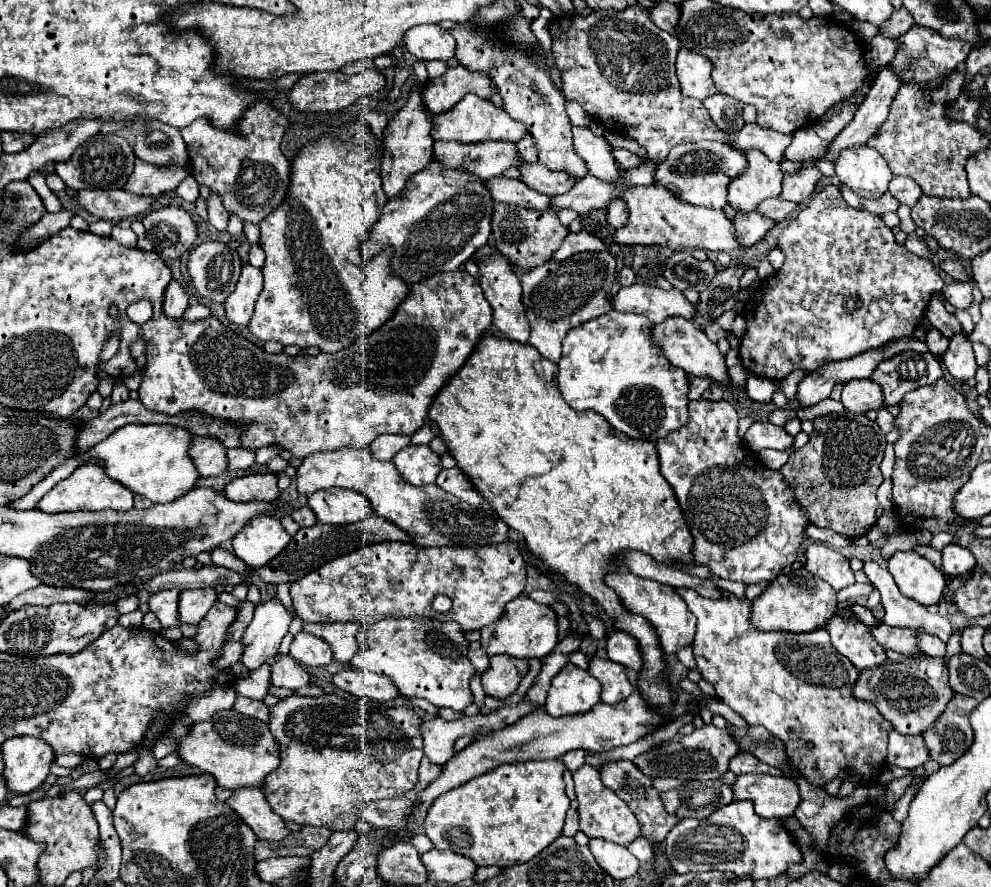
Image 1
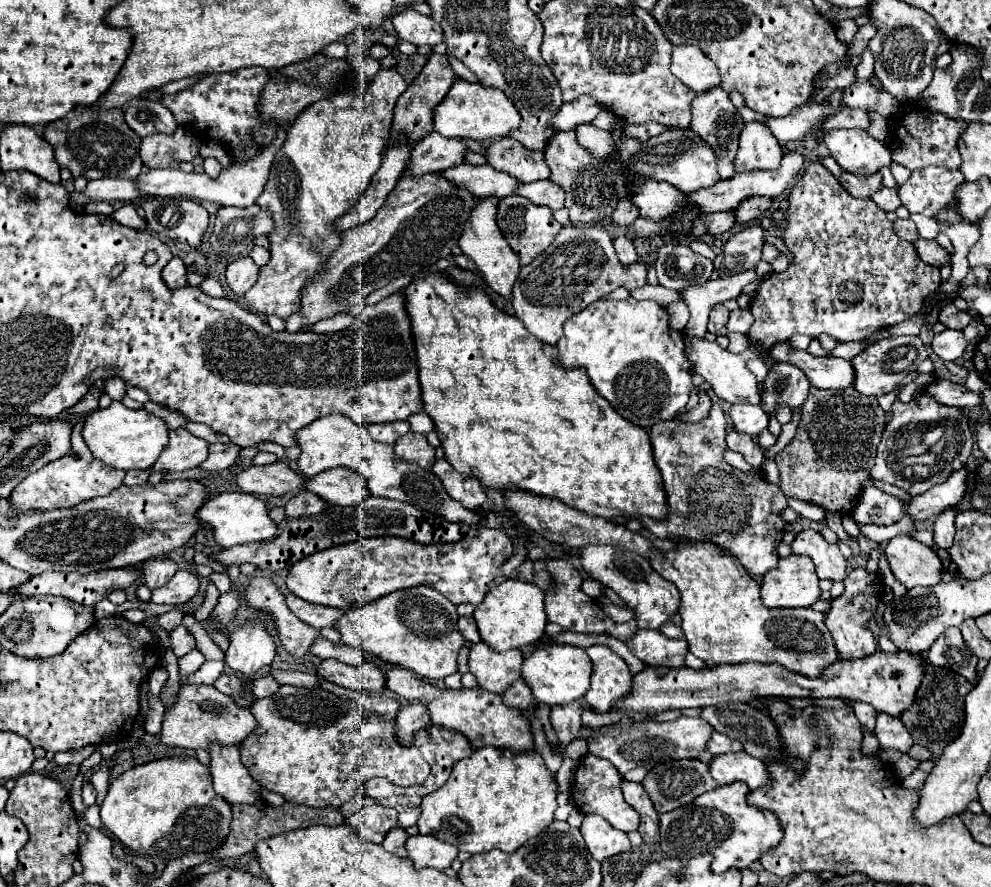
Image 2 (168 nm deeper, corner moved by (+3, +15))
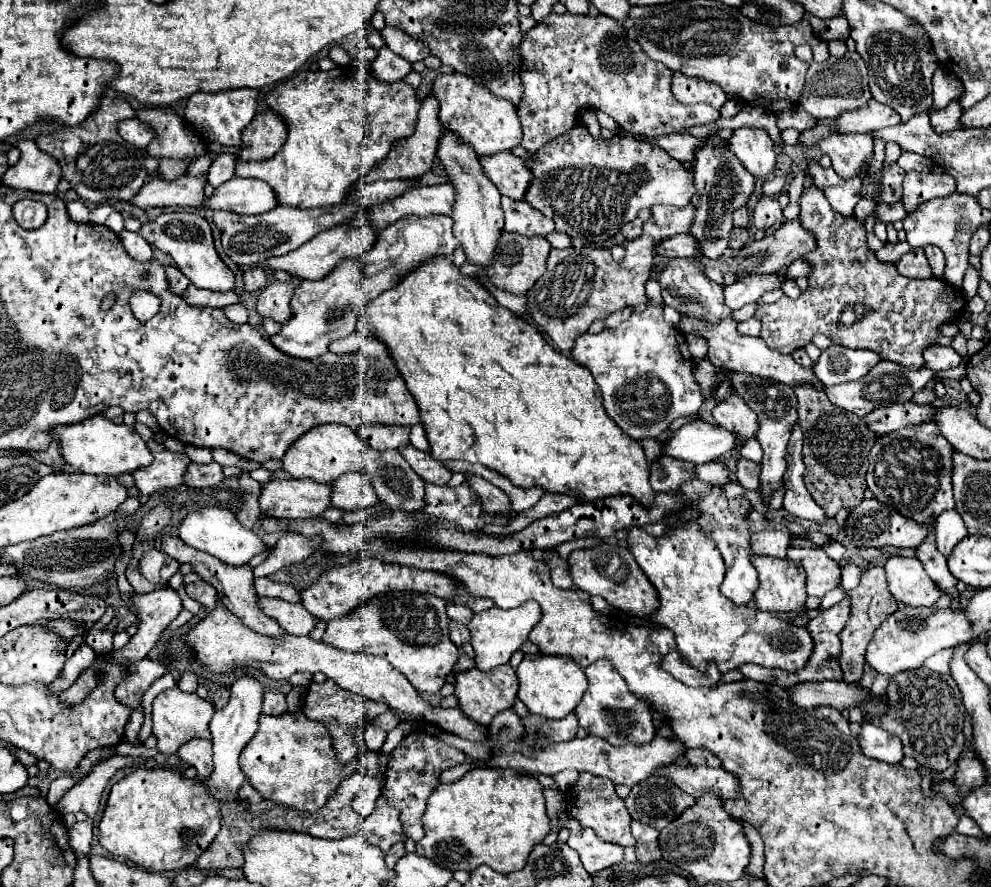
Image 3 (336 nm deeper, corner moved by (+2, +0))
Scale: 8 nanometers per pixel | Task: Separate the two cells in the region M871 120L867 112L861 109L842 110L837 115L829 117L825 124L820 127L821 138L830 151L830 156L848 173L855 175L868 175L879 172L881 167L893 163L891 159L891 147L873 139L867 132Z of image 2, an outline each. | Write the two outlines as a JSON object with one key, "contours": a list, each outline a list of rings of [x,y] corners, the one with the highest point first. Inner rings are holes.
{"contours":[[[[861,109],[842,110],[837,115],[829,117],[825,124],[820,127],[820,133],[828,132],[830,129],[869,129],[871,125],[870,116],[867,112]]],[[[830,129],[821,138],[830,156],[848,173],[868,175],[893,163],[891,147],[873,139],[865,129]]]]}

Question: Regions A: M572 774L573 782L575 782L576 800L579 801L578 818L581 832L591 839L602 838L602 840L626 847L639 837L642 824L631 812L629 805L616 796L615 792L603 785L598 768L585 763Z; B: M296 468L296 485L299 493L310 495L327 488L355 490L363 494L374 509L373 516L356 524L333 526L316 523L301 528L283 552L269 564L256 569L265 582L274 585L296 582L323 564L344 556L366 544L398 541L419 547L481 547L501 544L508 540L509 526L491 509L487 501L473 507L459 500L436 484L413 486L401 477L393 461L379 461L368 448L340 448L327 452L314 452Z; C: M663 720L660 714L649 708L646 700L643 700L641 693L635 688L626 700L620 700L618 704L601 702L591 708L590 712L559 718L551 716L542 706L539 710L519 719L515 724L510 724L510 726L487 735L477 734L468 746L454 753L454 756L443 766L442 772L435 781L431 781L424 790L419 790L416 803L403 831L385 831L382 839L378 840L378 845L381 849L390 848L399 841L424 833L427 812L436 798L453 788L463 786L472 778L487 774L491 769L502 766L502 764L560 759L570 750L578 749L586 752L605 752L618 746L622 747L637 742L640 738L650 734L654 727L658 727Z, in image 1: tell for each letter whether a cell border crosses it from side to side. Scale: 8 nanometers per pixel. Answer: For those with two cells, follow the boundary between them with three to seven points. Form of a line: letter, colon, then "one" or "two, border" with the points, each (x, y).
A: one
B: two, border (374, 514), (398, 527), (410, 542)
C: one

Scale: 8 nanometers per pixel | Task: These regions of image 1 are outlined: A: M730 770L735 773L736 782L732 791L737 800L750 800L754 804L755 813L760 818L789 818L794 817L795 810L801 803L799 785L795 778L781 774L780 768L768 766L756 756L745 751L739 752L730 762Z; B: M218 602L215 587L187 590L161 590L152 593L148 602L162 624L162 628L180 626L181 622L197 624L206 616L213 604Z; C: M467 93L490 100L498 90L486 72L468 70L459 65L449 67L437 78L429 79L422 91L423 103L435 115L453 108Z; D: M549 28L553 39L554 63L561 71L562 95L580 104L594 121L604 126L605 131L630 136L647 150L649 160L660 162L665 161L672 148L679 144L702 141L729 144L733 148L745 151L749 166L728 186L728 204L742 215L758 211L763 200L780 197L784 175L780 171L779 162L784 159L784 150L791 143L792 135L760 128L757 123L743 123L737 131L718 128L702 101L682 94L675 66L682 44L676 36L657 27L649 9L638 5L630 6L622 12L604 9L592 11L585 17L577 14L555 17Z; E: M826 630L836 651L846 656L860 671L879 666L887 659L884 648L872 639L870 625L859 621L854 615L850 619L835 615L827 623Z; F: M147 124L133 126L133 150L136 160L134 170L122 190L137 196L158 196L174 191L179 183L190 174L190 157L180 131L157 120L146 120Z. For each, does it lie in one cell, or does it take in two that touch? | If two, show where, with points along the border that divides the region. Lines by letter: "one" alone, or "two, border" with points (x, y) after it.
A: two, border (781, 774), (749, 772), (737, 775)
B: two, border (180, 591), (178, 595), (178, 616), (181, 621)
C: one
D: two, border (745, 151), (760, 150), (769, 159), (778, 163)
E: one
F: two, border (136, 159), (142, 159), (146, 163), (156, 166), (188, 167)

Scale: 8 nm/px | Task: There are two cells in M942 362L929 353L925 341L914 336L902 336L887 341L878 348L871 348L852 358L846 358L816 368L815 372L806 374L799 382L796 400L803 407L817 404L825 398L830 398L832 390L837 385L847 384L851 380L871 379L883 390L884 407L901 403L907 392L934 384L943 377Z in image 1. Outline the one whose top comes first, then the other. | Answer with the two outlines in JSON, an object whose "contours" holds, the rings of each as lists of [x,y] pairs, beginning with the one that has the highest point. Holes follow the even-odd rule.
{"contours":[[[[902,336],[889,340],[878,348],[871,348],[869,351],[863,352],[856,357],[852,356],[852,358],[825,364],[820,368],[816,368],[815,372],[806,374],[805,378],[799,382],[796,400],[798,400],[803,407],[817,404],[822,400],[825,400],[825,398],[830,398],[830,394],[835,386],[847,384],[847,382],[851,380],[870,379],[871,374],[875,372],[875,368],[878,368],[880,363],[890,360],[893,356],[897,356],[899,353],[905,351],[922,354],[928,351],[928,347],[927,344],[925,344],[925,341],[919,340],[914,336]]],[[[905,351],[880,363],[879,367],[875,368],[875,372],[871,374],[870,379],[879,384],[883,390],[884,407],[886,408],[901,403],[907,392],[921,388],[921,386],[934,384],[939,378],[944,378],[941,364],[940,359],[937,359],[929,351],[922,354]]]]}

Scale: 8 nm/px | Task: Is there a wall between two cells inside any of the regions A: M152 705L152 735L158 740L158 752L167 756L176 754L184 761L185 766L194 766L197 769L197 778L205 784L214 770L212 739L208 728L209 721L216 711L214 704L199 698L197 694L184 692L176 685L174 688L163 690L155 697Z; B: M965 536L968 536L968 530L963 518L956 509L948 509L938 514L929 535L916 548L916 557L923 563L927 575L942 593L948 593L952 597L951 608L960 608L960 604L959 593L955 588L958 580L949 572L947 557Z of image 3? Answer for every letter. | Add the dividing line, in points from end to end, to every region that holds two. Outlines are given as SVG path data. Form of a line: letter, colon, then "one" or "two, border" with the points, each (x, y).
A: two, border (210, 738), (194, 737), (186, 741), (176, 751), (176, 754)
B: two, border (932, 526), (935, 546), (946, 557)

